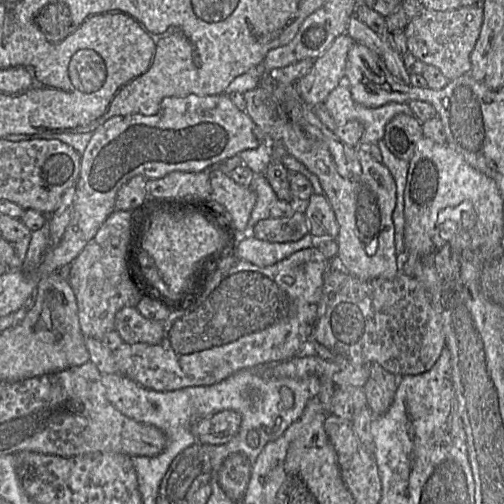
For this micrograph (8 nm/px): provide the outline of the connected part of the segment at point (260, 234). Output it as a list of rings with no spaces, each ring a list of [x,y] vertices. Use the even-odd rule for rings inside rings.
[[[296,211],[291,217],[267,218],[253,227],[255,238],[268,242],[294,242],[309,233],[309,223],[303,211]]]

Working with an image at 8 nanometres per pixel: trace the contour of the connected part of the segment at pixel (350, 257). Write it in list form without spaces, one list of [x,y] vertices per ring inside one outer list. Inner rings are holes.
[[[276,82],[274,92],[258,86],[243,93],[245,112],[265,134],[270,143],[282,143],[292,155],[319,179],[323,194],[334,210],[339,234],[336,238],[336,262],[350,275],[361,279],[392,279],[400,272],[395,250],[395,226],[392,219],[396,205],[396,184],[389,169],[374,160],[363,148],[349,147],[334,136],[301,98],[297,85]],[[378,237],[378,249],[369,255],[366,246]]]

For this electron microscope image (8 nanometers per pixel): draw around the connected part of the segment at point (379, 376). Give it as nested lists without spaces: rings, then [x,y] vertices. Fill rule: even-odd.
[[[371,363],[370,368],[369,379],[362,388],[366,394],[367,406],[375,416],[380,416],[392,405],[399,379],[403,376],[385,370],[379,363]]]

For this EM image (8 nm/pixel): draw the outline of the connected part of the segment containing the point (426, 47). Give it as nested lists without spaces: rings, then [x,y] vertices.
[[[481,4],[446,11],[423,9],[403,30],[408,51],[425,64],[435,66],[449,80],[471,71],[471,52],[483,22]]]

